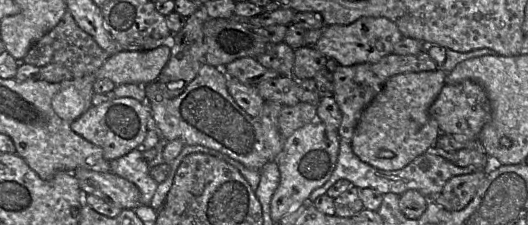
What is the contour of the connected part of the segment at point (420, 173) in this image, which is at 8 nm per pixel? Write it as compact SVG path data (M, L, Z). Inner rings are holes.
M340 138L336 167L326 183L311 192L309 201L313 202L319 196L326 194L327 190L341 179L349 180L359 189L375 189L382 195L387 193L401 195L407 190L417 190L430 201L435 200L435 197L441 192L444 185L450 178L463 174L471 174L476 170L477 168L473 165L460 167L455 163L444 159L433 150L428 150L402 169L395 171L383 171L361 161L353 152L350 142Z

